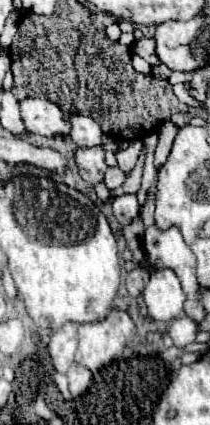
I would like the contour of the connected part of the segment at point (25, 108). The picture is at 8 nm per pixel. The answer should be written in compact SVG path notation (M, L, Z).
M26 97L24 101L18 101L18 105L28 133L38 133L44 137L68 133L68 123L62 119L60 107L48 99Z

